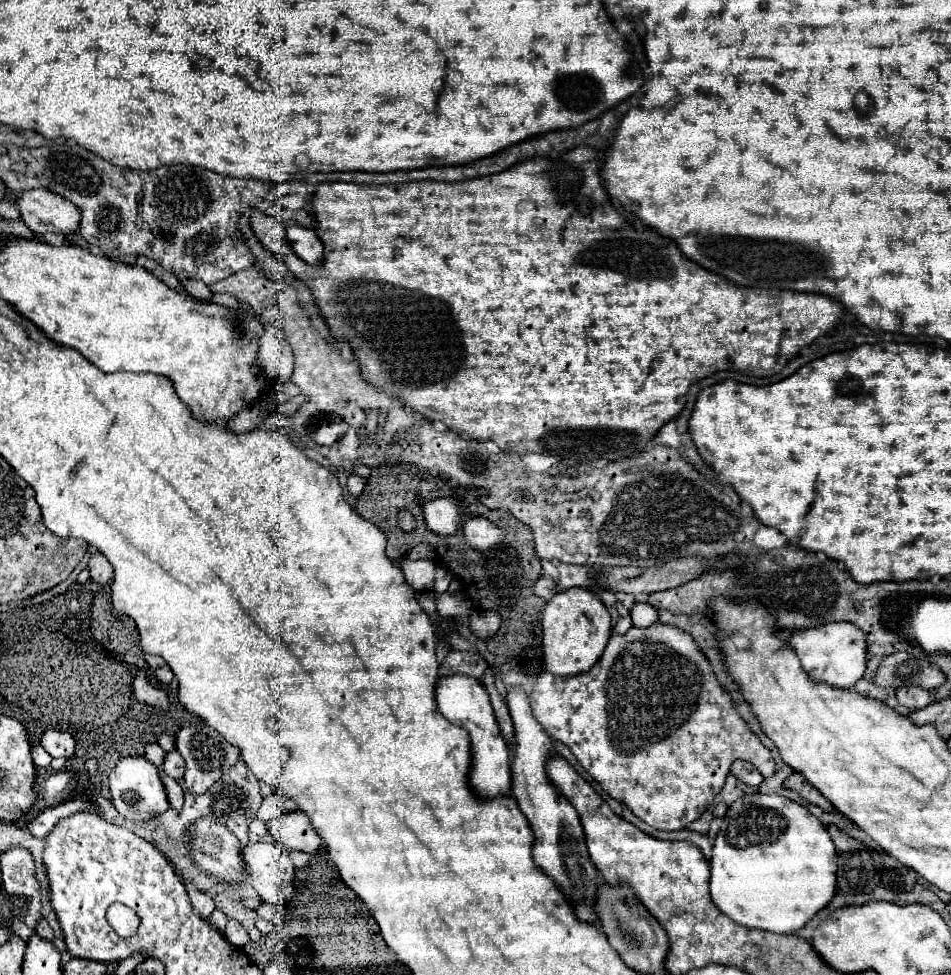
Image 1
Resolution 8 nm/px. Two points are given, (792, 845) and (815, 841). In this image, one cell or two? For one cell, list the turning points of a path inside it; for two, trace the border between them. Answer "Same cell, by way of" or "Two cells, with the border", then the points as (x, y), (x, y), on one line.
Same cell, by way of (809, 837)

